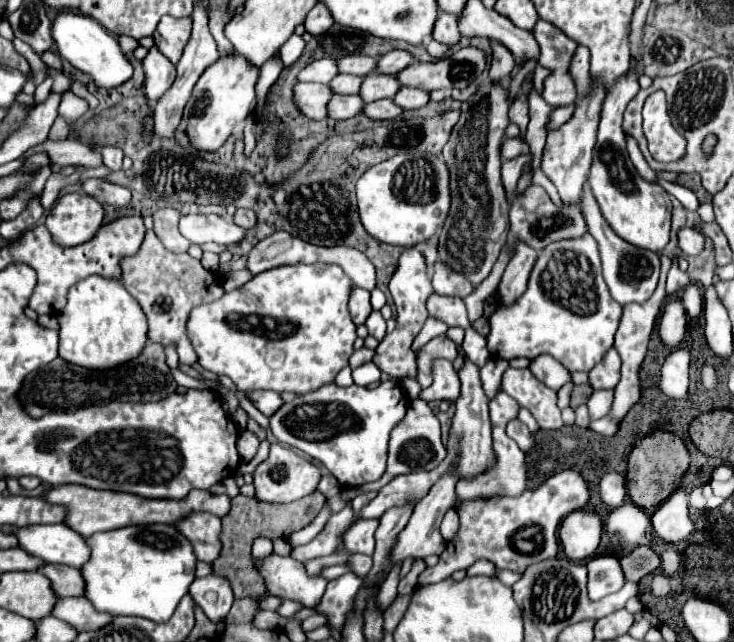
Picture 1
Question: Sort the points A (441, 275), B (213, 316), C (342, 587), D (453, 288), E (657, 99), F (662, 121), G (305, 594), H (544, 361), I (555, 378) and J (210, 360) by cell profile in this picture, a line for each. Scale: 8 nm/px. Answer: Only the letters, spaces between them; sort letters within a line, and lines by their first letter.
A D
B J
C
E F
G
H I

